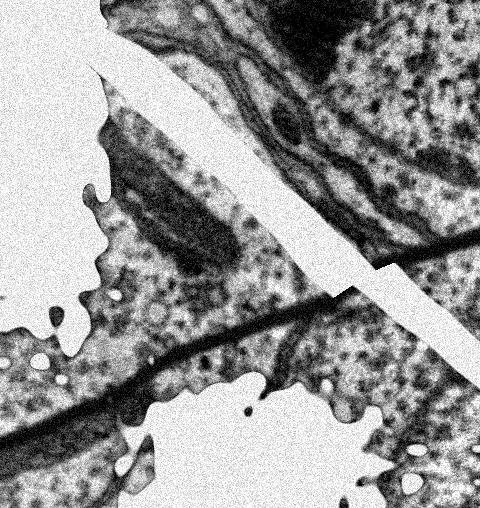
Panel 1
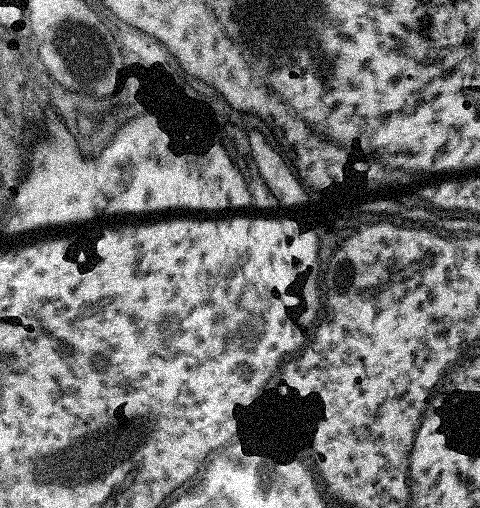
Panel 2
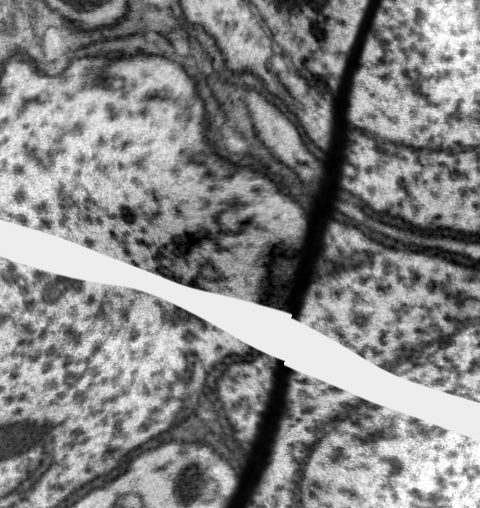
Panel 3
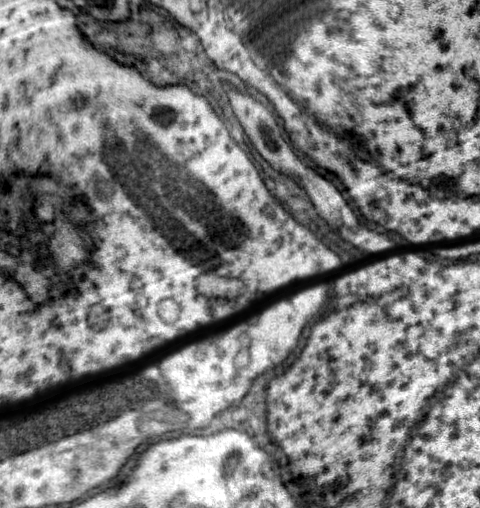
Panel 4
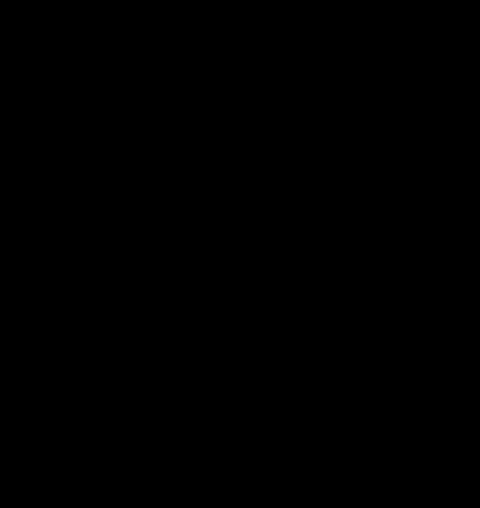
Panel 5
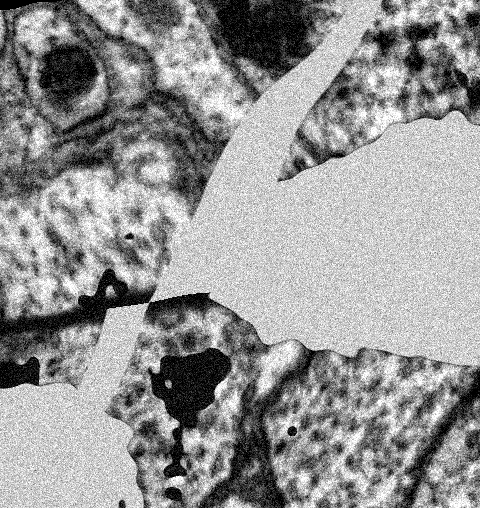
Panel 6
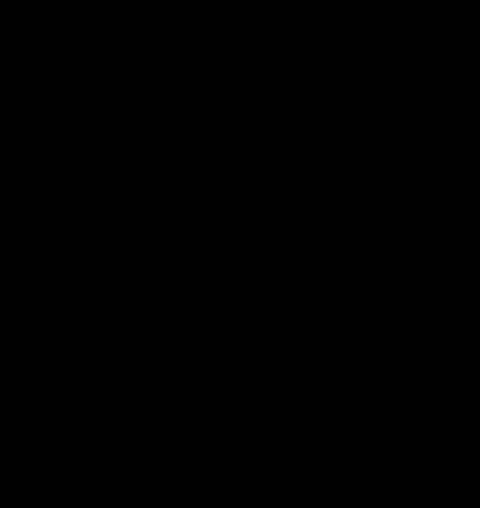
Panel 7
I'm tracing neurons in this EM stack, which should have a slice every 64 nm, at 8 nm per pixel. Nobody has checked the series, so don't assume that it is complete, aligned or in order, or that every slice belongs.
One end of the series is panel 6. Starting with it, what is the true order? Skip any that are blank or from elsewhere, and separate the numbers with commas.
6, 3, 2, 4, 1

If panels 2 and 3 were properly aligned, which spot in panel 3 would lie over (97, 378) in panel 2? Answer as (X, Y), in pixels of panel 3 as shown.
(45, 362)

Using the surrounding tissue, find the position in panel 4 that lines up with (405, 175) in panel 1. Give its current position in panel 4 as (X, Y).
(389, 187)

